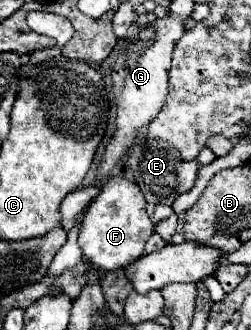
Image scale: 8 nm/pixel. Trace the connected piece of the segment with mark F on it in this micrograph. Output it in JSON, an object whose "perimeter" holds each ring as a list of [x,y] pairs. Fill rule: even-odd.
{"perimeter":[[[110,176],[102,184],[100,194],[88,206],[82,218],[80,232],[78,232],[78,244],[84,256],[94,266],[106,272],[114,272],[138,260],[144,254],[144,244],[150,236],[152,236],[152,220],[146,214],[146,200],[144,200],[140,186],[124,176]]]}

